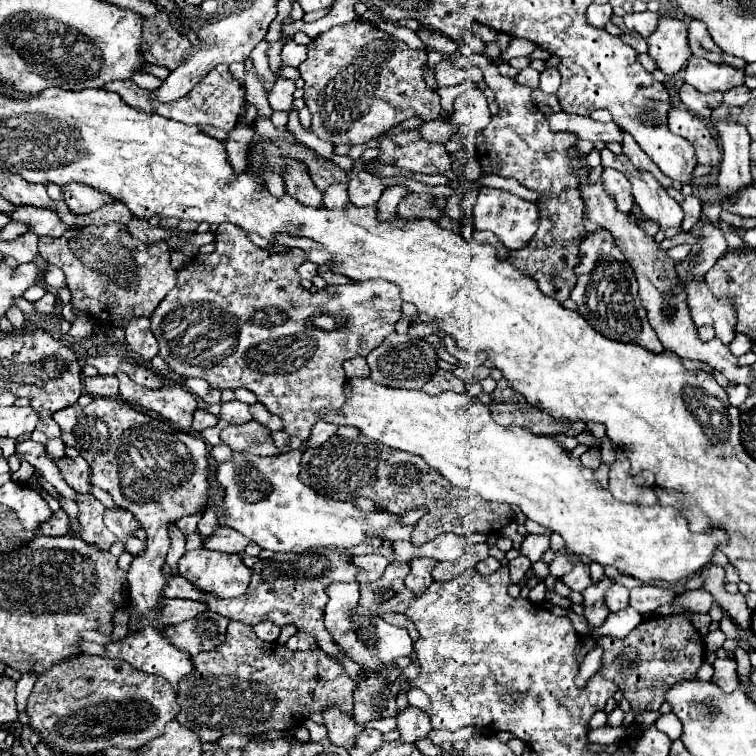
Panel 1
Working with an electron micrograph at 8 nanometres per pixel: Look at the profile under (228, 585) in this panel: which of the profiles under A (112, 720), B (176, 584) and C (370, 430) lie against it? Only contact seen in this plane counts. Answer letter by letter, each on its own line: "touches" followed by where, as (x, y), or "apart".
A: apart
B: touches (195, 585)
C: apart

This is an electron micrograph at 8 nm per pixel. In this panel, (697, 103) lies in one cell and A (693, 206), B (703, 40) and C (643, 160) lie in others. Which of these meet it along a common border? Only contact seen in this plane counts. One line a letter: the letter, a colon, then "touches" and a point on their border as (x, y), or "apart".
A: apart
B: apart
C: apart

